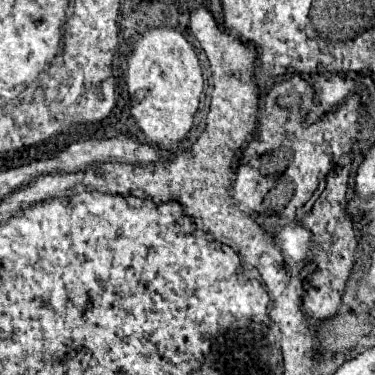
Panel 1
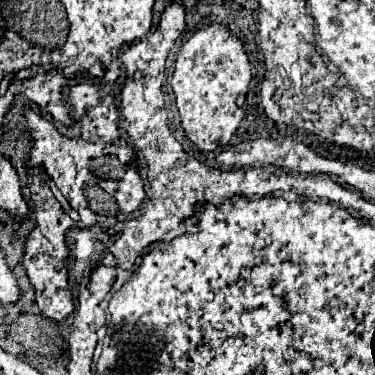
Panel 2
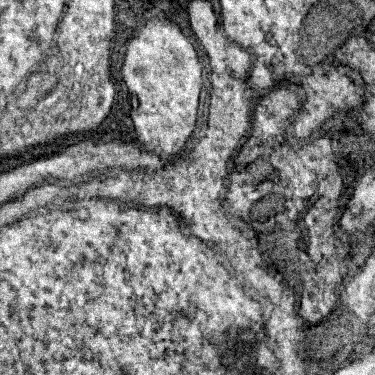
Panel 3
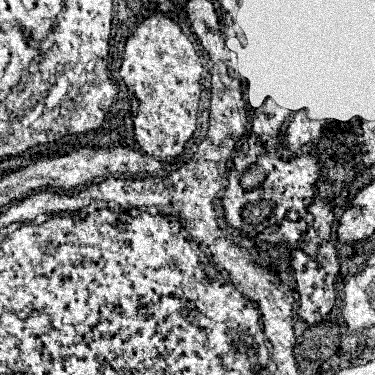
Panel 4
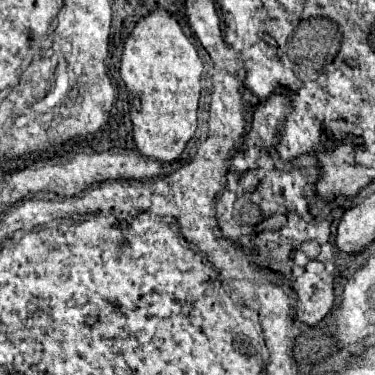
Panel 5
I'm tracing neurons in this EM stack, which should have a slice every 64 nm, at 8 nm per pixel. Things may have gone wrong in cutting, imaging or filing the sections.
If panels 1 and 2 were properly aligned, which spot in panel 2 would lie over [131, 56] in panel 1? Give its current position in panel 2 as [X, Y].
[243, 56]

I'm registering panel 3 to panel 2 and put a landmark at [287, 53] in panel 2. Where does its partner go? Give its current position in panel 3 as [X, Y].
[87, 53]

